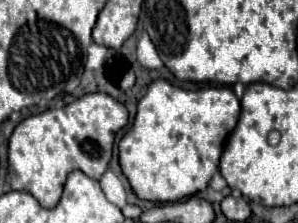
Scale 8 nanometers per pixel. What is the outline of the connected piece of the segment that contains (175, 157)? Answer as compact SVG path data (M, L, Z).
M157 79L137 103L133 127L119 143L119 163L133 193L155 203L173 203L205 191L219 171L225 141L235 129L241 103L231 87L201 87L185 91Z

